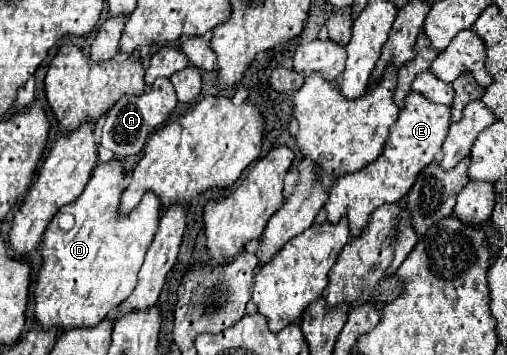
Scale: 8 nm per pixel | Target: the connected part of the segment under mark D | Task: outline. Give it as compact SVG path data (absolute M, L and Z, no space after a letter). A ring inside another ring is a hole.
M120 160L102 162L92 170L90 182L86 184L80 198L68 206L62 206L52 222L48 224L42 238L42 266L38 270L36 286L34 286L34 318L38 320L42 330L56 328L60 332L74 328L94 328L98 326L110 312L124 302L136 286L136 274L144 262L144 254L152 244L152 238L158 230L160 222L160 202L154 194L146 192L142 202L128 214L118 214L118 204L122 198L120 184L124 182L124 170Z

